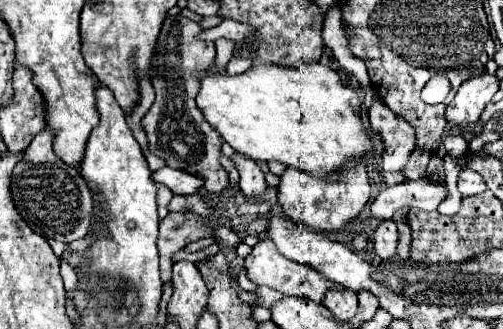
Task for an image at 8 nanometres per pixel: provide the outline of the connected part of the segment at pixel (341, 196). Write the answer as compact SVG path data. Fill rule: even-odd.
M359 163L353 173L345 173L341 181L317 181L311 177L305 177L305 173L297 169L287 169L285 175L281 177L281 183L277 187L279 191L279 205L291 217L295 223L305 225L313 231L325 231L325 233L335 233L345 229L347 223L355 221L363 207L367 205L371 197L371 185L369 177Z

